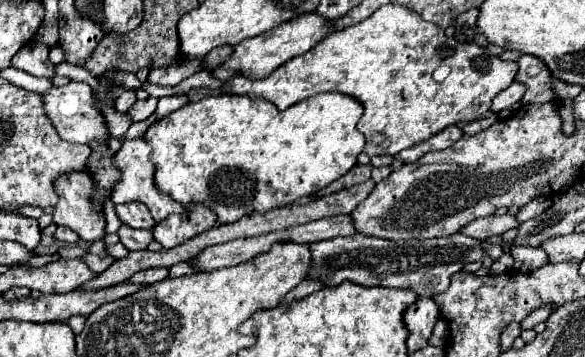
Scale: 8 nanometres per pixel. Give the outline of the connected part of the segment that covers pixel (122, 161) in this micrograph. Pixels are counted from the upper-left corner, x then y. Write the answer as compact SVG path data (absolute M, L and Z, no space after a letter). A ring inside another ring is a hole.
M126 140L122 144L122 148L114 154L114 164L120 170L120 180L114 184L112 188L112 202L114 204L126 204L126 202L142 202L148 206L150 214L156 218L156 222L162 222L166 216L174 214L174 212L184 212L184 206L172 198L168 198L168 194L162 194L154 188L152 182L152 174L154 174L154 166L148 160L150 154L150 146L142 140Z

